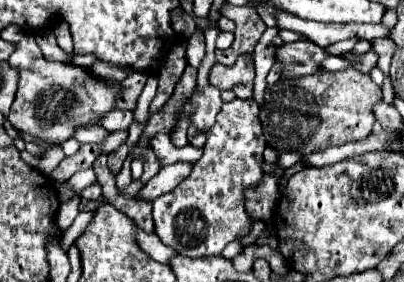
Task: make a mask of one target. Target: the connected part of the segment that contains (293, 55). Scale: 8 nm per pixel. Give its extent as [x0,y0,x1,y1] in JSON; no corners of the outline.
[276,40,328,78]

